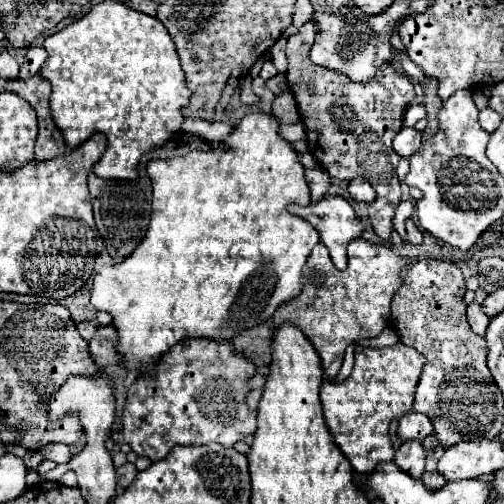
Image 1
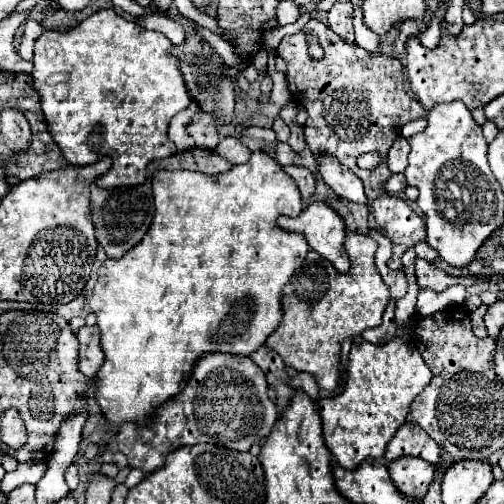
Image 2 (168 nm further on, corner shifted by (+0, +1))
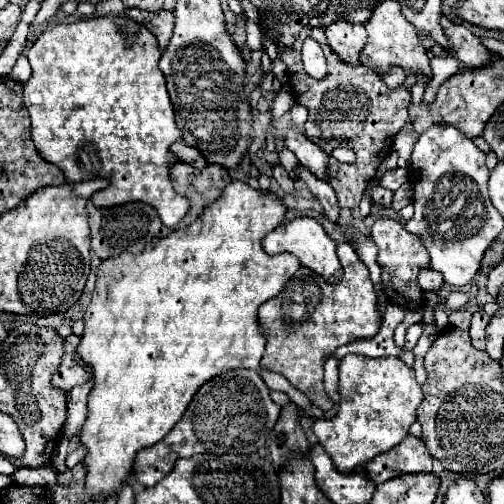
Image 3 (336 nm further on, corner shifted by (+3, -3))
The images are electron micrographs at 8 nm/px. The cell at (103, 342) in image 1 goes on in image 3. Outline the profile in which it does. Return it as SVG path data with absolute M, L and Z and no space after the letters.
M67 336L65 344L63 344L63 360L61 360L61 368L55 370L53 378L51 378L51 386L63 392L69 392L71 388L83 384L83 380L87 380L87 370L83 366L73 364L73 356L71 350L75 350L79 346L79 338L77 336Z

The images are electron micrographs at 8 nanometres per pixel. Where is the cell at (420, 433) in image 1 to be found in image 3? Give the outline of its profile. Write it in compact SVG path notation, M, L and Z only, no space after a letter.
M407 436L401 444L391 448L391 452L385 452L383 456L377 456L371 460L365 470L373 484L387 482L401 474L419 474L419 472L431 472L431 454L427 452L427 446L421 438Z

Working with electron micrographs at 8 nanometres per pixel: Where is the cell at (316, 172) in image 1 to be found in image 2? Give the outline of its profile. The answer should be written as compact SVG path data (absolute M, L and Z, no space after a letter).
M286 166L284 170L296 180L296 184L298 184L298 188L302 192L304 204L310 204L310 198L312 198L314 190L316 190L316 178L314 178L314 174L306 166Z

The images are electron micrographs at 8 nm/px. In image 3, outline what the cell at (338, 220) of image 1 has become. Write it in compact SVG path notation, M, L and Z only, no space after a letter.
M295 218L295 220L287 222L287 224L279 224L273 232L269 232L263 238L261 246L271 256L281 254L281 252L289 252L289 254L297 256L301 266L317 272L329 284L337 284L341 280L341 276L343 276L343 268L341 268L341 264L337 260L337 254L335 254L337 244L327 236L327 232L321 228L321 224L315 218Z

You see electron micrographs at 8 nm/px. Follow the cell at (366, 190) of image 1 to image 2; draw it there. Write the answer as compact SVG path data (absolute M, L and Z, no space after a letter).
M326 156L322 160L318 160L318 172L322 174L324 182L340 196L346 198L350 202L358 202L364 204L366 196L364 196L364 184L358 176L354 176L348 168L342 168L338 164L338 160Z

